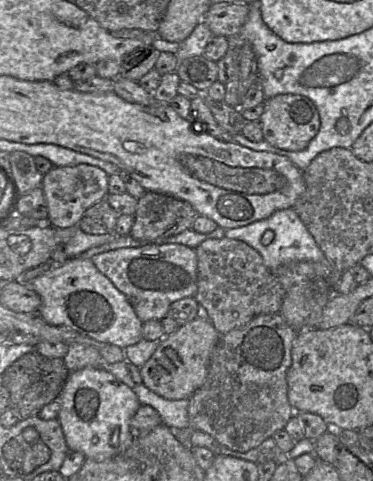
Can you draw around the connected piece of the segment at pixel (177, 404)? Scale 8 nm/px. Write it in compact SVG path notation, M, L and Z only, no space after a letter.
M137 384L133 388L142 405L150 405L159 413L162 423L170 427L171 432L185 447L191 448L192 429L189 424L189 398L169 400L151 391L144 384Z

